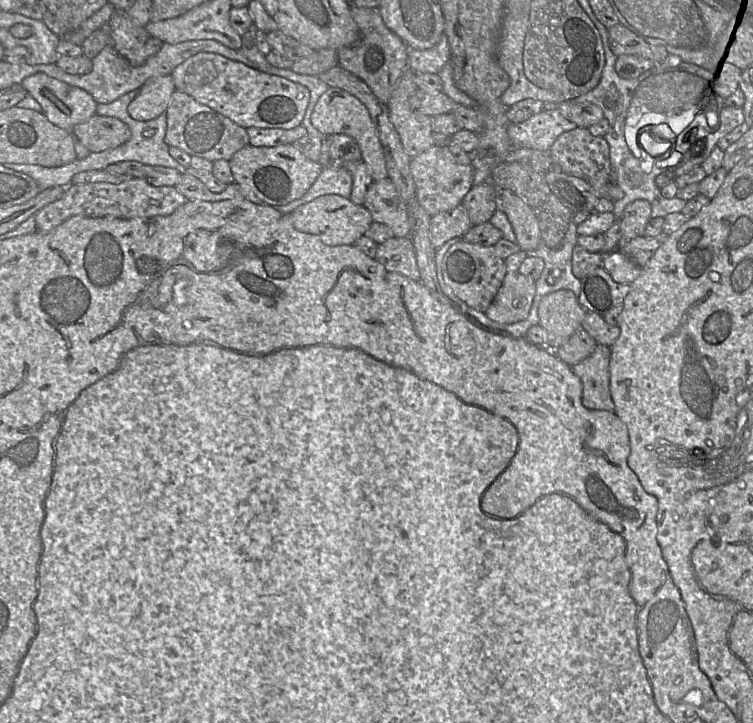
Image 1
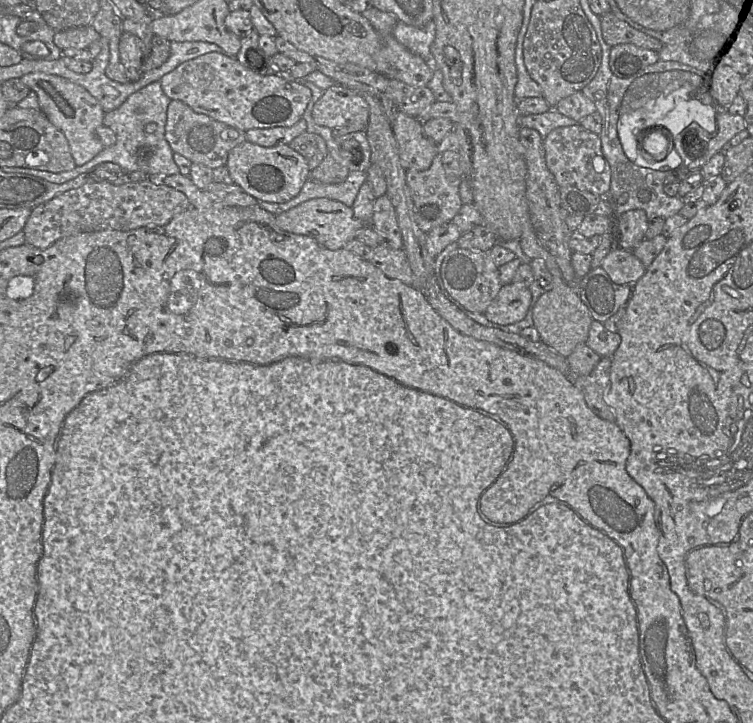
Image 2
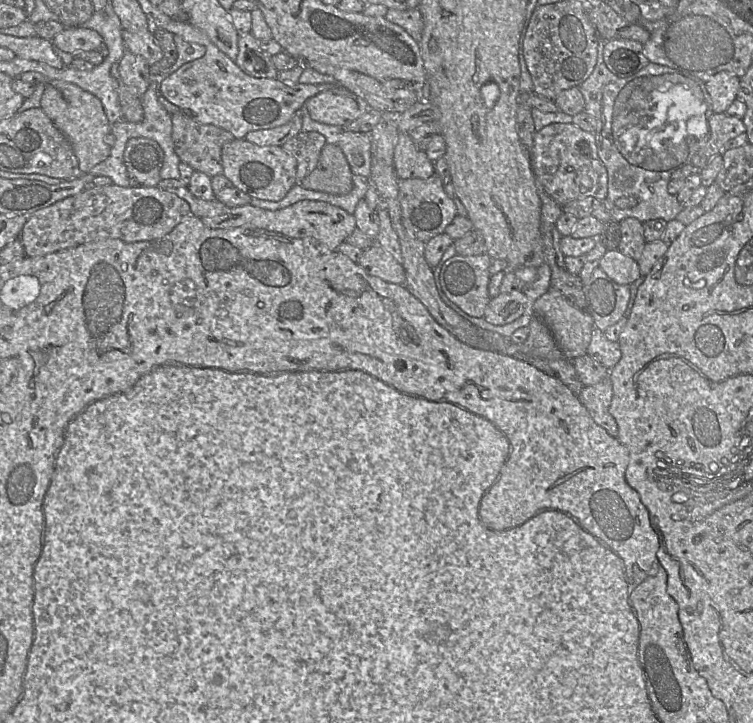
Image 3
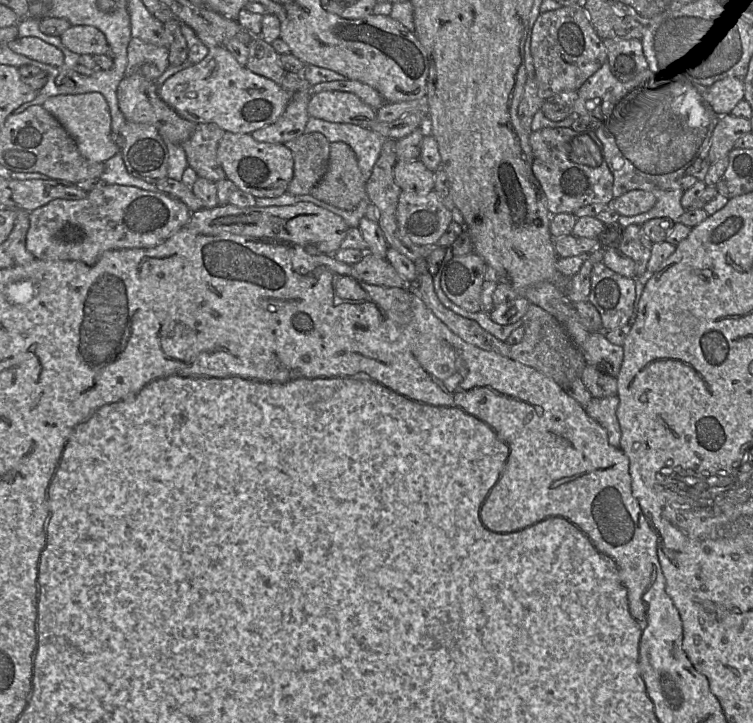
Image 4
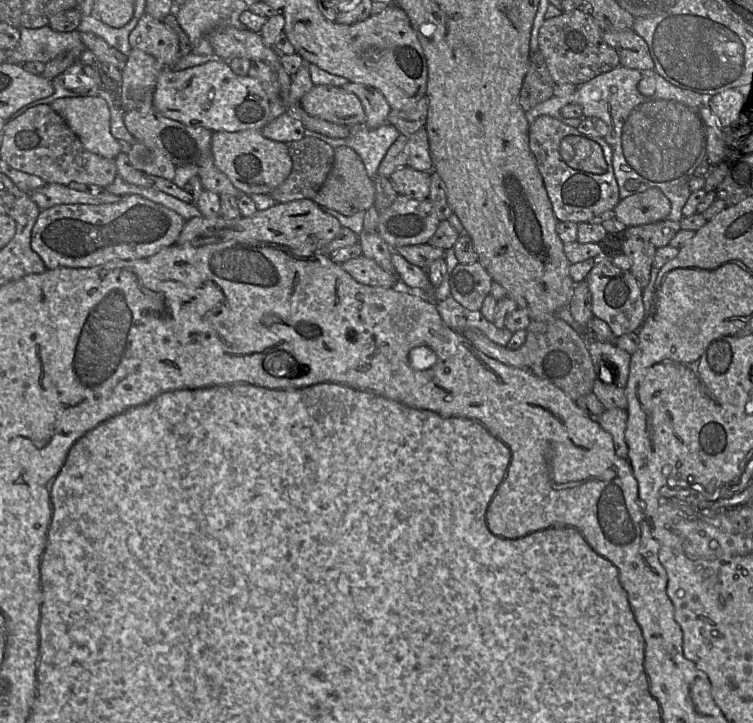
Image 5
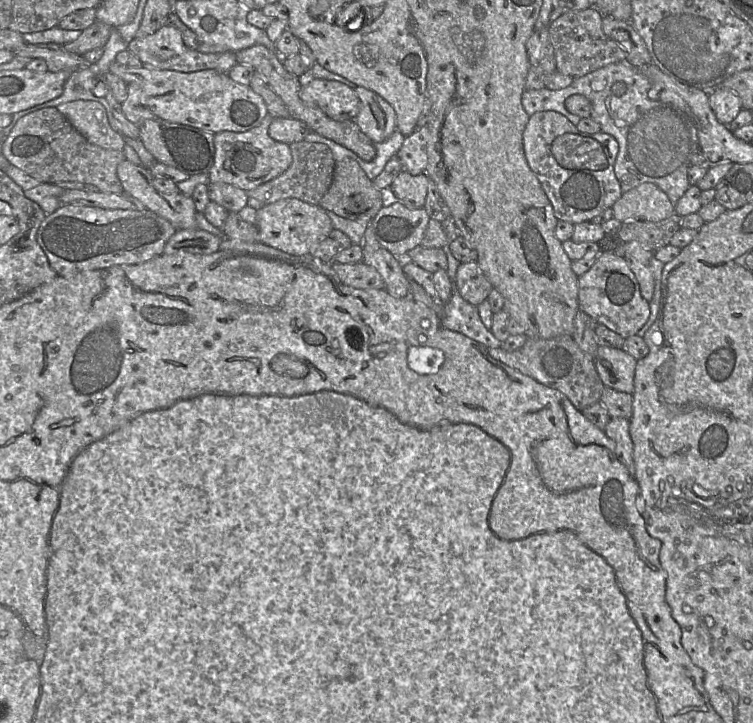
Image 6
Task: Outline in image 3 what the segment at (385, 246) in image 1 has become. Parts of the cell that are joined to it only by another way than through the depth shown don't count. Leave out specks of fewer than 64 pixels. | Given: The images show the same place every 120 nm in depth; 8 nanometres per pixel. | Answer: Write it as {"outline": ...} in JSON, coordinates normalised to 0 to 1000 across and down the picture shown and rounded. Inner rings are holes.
{"outline":[[[495,337],[483,346],[475,365],[493,382],[502,383],[511,390],[537,394],[539,378],[534,364],[505,339]]]}

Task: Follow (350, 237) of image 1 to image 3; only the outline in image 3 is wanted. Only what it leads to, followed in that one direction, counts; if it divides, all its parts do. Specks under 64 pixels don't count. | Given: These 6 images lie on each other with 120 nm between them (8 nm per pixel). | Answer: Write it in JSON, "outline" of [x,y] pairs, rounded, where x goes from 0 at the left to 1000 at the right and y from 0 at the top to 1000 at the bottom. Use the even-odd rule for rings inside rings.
{"outline":[[[401,277],[371,290],[352,290],[332,282],[304,288],[287,299],[267,302],[270,308],[283,317],[304,317],[315,314],[337,314],[385,329],[413,331],[433,347],[449,346],[471,318],[471,300],[452,286],[429,278]]]}

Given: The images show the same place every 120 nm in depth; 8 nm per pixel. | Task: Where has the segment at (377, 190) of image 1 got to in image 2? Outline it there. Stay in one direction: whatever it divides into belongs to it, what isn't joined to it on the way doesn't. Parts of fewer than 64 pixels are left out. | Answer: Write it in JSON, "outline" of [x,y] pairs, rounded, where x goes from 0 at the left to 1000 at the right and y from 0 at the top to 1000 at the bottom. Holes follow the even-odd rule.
{"outline":[[[509,270],[498,277],[493,310],[526,344],[535,343],[535,332],[529,311],[525,289],[514,272]]]}

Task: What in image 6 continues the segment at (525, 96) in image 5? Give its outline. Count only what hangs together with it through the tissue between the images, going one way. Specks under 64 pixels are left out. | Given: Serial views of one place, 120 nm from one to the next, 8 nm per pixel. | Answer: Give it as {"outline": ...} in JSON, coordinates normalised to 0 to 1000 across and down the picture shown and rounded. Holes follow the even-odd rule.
{"outline":[[[728,37],[710,40],[699,58],[703,82],[703,97],[697,123],[714,124],[724,122],[725,111],[738,98],[734,64]]]}

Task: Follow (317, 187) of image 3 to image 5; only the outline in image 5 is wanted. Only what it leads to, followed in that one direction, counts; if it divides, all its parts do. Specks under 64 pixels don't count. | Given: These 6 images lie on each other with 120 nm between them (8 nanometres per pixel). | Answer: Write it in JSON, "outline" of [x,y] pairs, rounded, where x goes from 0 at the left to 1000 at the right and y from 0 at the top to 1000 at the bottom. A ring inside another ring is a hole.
{"outline":[[[453,202],[444,206],[444,225],[429,257],[417,272],[425,286],[433,286],[457,299],[467,299],[487,292],[497,285],[498,259],[487,241],[478,216],[465,203]]]}

